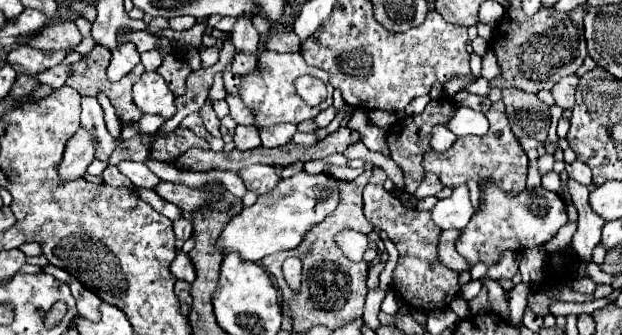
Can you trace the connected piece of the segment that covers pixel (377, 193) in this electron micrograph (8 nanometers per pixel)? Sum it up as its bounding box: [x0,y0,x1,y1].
[364,167,458,309]

